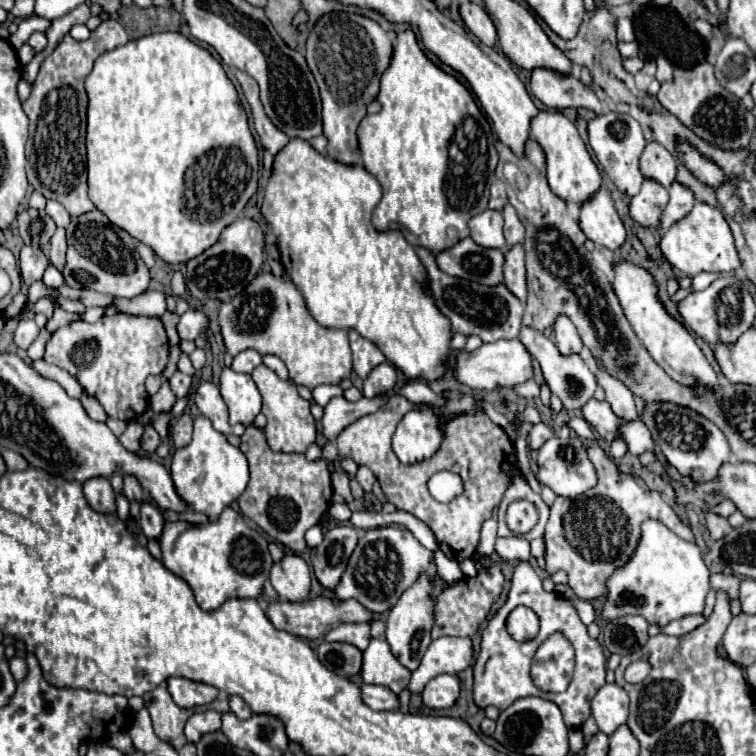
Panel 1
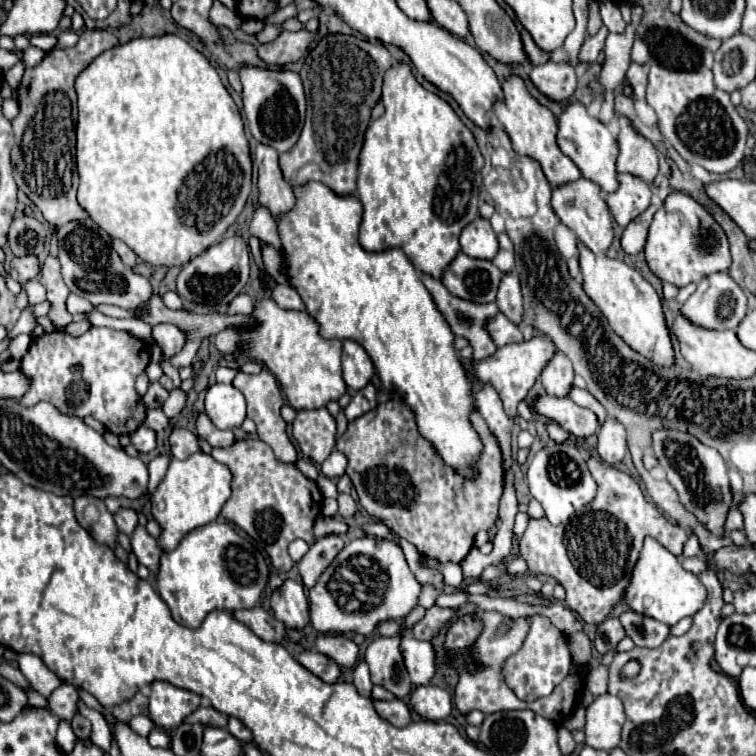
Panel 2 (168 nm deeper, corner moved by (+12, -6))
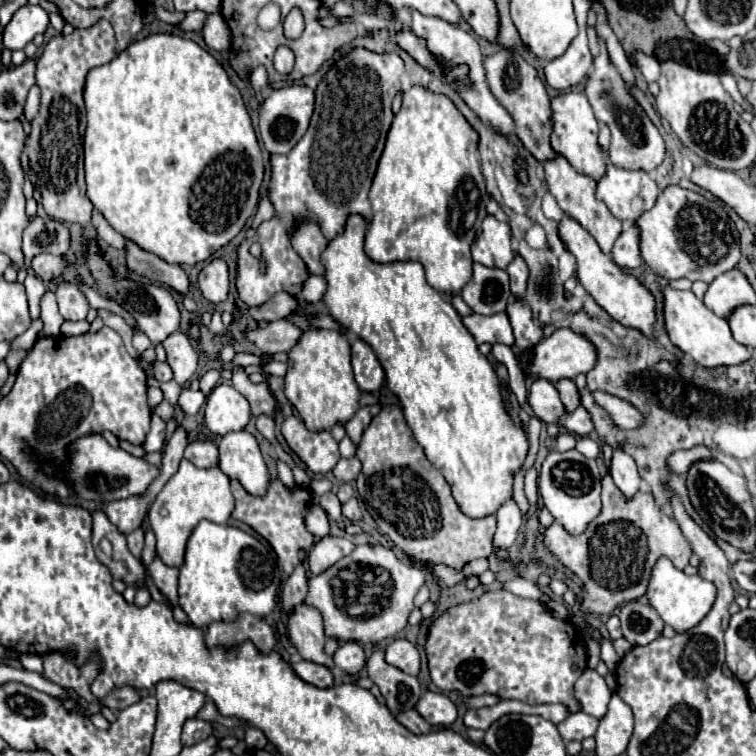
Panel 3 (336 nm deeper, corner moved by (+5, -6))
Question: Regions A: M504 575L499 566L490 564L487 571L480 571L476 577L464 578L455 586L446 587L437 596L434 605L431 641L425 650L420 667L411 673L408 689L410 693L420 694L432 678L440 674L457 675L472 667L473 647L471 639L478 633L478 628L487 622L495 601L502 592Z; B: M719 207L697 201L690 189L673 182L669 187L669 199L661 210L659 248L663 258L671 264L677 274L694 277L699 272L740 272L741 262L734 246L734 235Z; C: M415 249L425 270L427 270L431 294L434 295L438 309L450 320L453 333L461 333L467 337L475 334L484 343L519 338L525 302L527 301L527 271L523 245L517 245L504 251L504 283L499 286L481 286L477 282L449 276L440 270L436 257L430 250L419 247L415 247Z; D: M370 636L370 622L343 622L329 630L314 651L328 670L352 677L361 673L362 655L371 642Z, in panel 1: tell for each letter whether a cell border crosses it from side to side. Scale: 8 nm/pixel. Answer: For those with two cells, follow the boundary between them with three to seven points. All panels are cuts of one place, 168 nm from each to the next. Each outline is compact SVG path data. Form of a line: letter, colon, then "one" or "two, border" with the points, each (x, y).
A: two, border (471, 638), (459, 635), (442, 635), (431, 639)
B: two, border (697, 201), (680, 218), (662, 234)
C: two, border (502, 283), (512, 294), (524, 305)
D: two, border (324, 641), (351, 643), (362, 653)

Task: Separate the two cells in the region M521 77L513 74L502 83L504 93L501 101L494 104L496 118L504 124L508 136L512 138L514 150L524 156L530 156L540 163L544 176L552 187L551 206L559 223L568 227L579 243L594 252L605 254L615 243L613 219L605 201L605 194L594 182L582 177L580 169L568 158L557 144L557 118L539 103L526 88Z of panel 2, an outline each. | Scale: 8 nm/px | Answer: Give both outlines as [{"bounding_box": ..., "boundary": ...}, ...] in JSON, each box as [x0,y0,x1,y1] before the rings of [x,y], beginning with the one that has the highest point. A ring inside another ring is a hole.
[{"bounding_box":[494,74,582,189],"boundary":[[[516,74],[502,83],[504,96],[501,101],[496,101],[494,104],[496,118],[504,124],[508,136],[512,138],[514,150],[540,163],[544,176],[552,189],[576,182],[582,177],[582,173],[571,158],[568,158],[558,147],[557,118],[551,110],[533,98],[526,87],[523,79]]]},{"bounding_box":[551,177,615,254],"boundary":[[[581,177],[576,182],[565,184],[552,189],[551,206],[556,213],[559,223],[568,227],[579,243],[594,252],[594,254],[605,254],[608,249],[613,248],[615,243],[613,232],[613,219],[605,201],[605,194],[594,182]]]}]

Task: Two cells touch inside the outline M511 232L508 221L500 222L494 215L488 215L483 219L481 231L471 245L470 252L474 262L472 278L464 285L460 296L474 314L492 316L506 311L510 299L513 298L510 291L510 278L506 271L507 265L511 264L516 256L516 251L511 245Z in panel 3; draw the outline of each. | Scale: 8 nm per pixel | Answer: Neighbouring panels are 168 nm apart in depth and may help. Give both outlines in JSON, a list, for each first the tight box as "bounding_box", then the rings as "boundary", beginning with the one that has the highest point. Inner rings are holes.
[{"bounding_box":[470,215,516,270],"boundary":[[[494,215],[483,219],[481,231],[470,252],[474,263],[487,265],[487,268],[506,270],[516,256],[512,247],[512,233],[508,221],[500,222]]]},{"bounding_box":[460,263,513,316],"boundary":[[[474,263],[472,278],[464,285],[460,296],[474,314],[492,316],[506,311],[510,299],[513,298],[509,275],[506,270]]]}]

